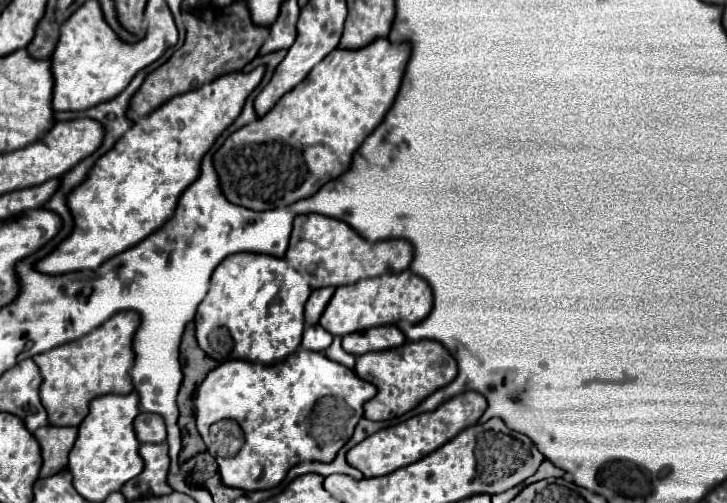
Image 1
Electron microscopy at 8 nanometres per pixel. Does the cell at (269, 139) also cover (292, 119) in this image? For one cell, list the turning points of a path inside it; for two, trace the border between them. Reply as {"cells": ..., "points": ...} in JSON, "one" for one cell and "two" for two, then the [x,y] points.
{"cells":"one","points":[[279,129]]}

